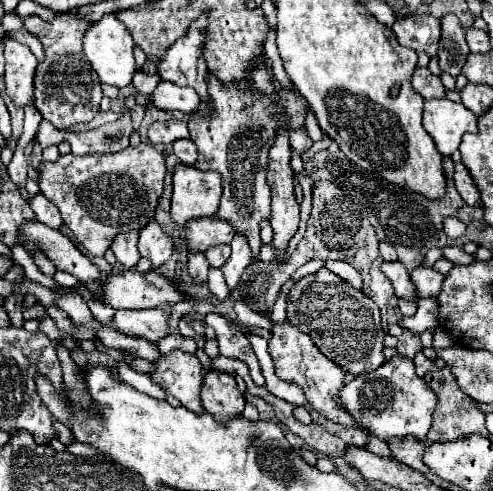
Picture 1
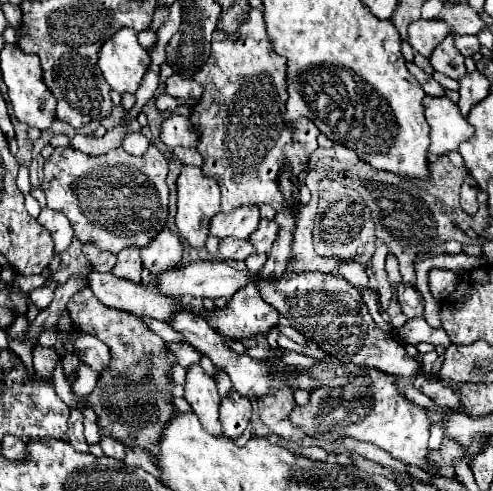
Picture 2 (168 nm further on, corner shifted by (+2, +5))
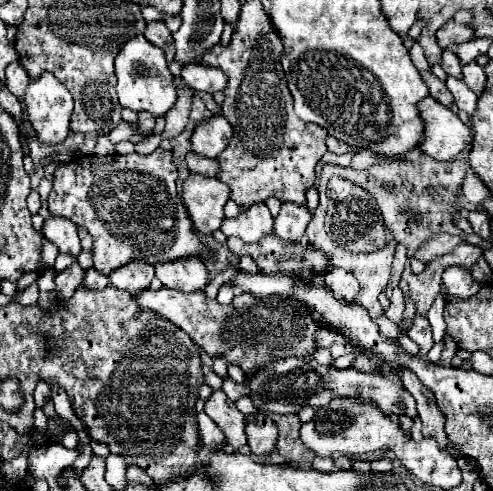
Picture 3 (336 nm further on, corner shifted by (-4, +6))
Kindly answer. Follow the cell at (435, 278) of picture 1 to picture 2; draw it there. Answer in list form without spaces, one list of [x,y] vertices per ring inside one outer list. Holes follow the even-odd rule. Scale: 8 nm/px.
[[[430,269],[428,277],[430,277],[428,285],[430,285],[432,297],[436,301],[444,301],[454,291],[454,287],[458,283],[458,275],[448,269]]]

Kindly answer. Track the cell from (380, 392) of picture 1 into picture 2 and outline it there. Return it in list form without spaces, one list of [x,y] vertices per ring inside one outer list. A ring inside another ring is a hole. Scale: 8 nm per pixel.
[[[360,367],[358,371],[340,379],[336,387],[320,387],[312,391],[308,405],[296,407],[290,413],[290,419],[314,439],[334,441],[348,435],[358,441],[374,443],[388,451],[394,459],[432,473],[432,465],[426,465],[432,419],[424,407],[412,403],[400,393],[394,375]]]

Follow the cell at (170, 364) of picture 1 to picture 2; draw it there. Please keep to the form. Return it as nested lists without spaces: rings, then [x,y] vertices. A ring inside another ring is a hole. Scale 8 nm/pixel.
[[[190,365],[186,371],[184,399],[192,405],[194,413],[198,415],[202,427],[208,433],[214,433],[214,435],[220,433],[222,435],[220,421],[218,421],[220,395],[218,395],[214,379],[210,375],[206,375],[200,365]]]

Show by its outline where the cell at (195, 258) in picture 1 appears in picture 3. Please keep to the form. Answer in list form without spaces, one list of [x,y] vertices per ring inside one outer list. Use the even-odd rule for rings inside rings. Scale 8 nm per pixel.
[[[190,174],[182,188],[182,198],[194,222],[194,230],[200,234],[216,232],[224,220],[224,204],[230,200],[228,186],[218,178]]]

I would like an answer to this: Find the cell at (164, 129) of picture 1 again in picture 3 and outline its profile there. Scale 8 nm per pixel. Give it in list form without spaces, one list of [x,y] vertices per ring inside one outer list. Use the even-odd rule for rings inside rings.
[[[214,116],[196,126],[192,134],[192,150],[206,158],[216,158],[228,146],[232,138],[232,126],[228,128],[228,120],[224,116]]]

